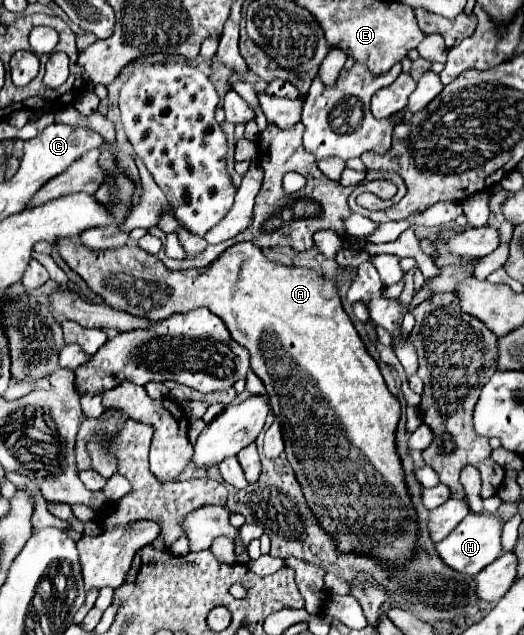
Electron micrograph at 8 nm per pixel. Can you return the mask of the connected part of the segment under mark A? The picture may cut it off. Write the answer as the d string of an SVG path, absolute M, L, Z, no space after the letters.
M63 238L61 242L55 242L55 248L63 256L63 260L71 266L71 270L75 270L95 294L99 294L109 306L113 306L117 310L125 310L125 312L129 312L133 316L143 316L143 318L149 318L153 322L165 320L171 314L181 314L181 310L209 308L213 314L217 314L225 322L225 326L229 328L231 336L241 346L245 346L249 350L249 354L251 354L251 368L263 380L263 384L267 388L271 410L273 410L275 418L281 424L287 460L289 460L291 468L295 470L297 482L301 484L303 496L305 496L307 504L309 504L311 512L315 514L319 526L331 538L335 536L337 552L339 554L349 554L351 552L351 554L357 554L357 556L369 556L369 558L375 558L375 560L379 560L379 562L383 562L383 564L387 564L391 568L407 566L411 562L411 558L415 554L415 548L417 548L417 538L419 538L419 526L417 524L419 522L417 522L417 512L415 512L415 508L411 504L411 494L409 494L409 488L405 484L403 464L401 464L401 458L399 458L399 452L397 452L397 442L395 442L395 432L397 432L397 424L399 424L399 418L401 418L401 406L399 406L399 400L387 390L387 384L385 384L385 380L383 380L383 376L379 372L377 362L367 354L365 344L361 342L357 330L353 328L349 316L345 314L345 310L341 306L341 300L339 300L339 294L335 290L335 286L337 286L335 278L325 278L325 276L319 276L313 270L305 270L305 268L287 268L287 266L281 266L281 264L269 262L263 256L262 250L259 250L257 246L253 246L251 242L243 242L243 244L235 244L235 246L227 248L225 254L221 254L221 258L213 260L205 268L189 268L189 270L179 270L179 272L169 270L163 262L159 262L157 256L143 252L141 248L131 248L131 246L123 246L123 248L117 248L117 250L109 250L109 252L93 252L93 250L87 250L79 240Z

